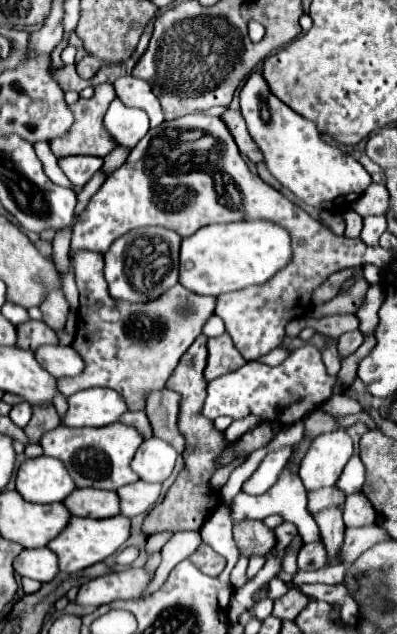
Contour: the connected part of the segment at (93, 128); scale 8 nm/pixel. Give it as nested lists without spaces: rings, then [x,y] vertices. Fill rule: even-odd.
[[[103,83],[94,88],[93,99],[81,99],[73,105],[73,115],[75,123],[73,129],[65,137],[57,137],[51,141],[51,151],[61,159],[69,155],[95,155],[95,157],[105,157],[111,149],[115,149],[115,141],[105,133],[103,129],[103,117],[109,107],[109,103],[115,99],[115,89],[109,83]]]

